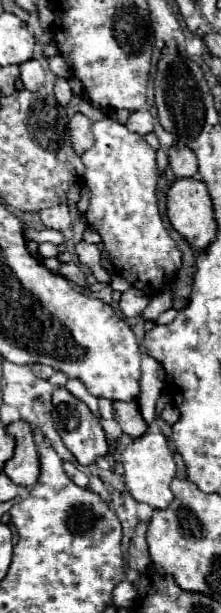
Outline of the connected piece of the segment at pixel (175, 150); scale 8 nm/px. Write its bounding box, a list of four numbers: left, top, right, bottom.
[168,143,198,179]

